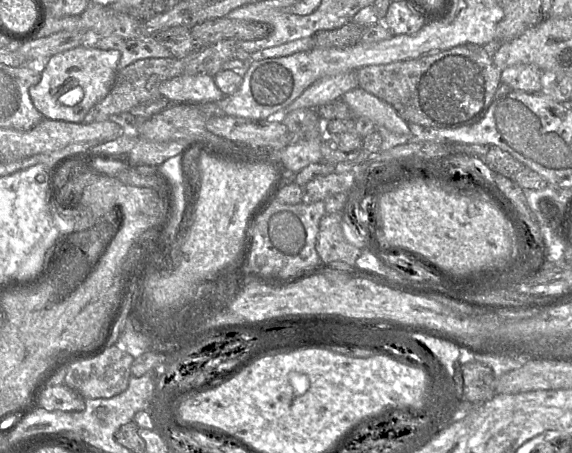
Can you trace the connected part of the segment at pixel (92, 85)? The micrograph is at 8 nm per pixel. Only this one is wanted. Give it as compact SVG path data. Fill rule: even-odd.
M94 43L77 46L48 58L40 81L29 90L34 106L44 118L84 122L87 113L111 89L120 58L119 50L99 49Z

